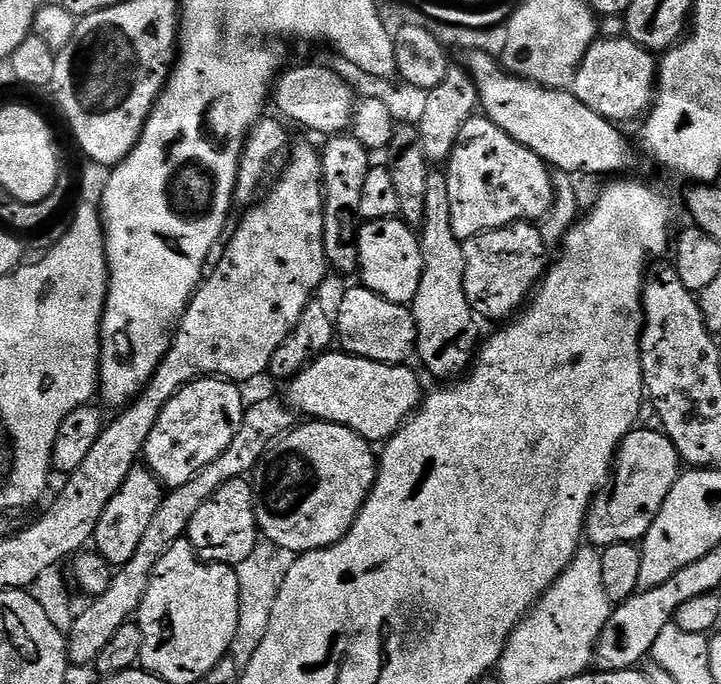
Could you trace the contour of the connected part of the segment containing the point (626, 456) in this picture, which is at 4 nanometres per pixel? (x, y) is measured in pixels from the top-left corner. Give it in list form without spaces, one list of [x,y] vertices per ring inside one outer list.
[[[637,426],[616,449],[612,475],[608,483],[592,497],[588,516],[584,520],[584,531],[589,545],[603,550],[612,544],[636,544],[643,541],[650,530],[666,494],[674,490],[674,482],[680,477],[682,461],[674,442],[655,427]]]

